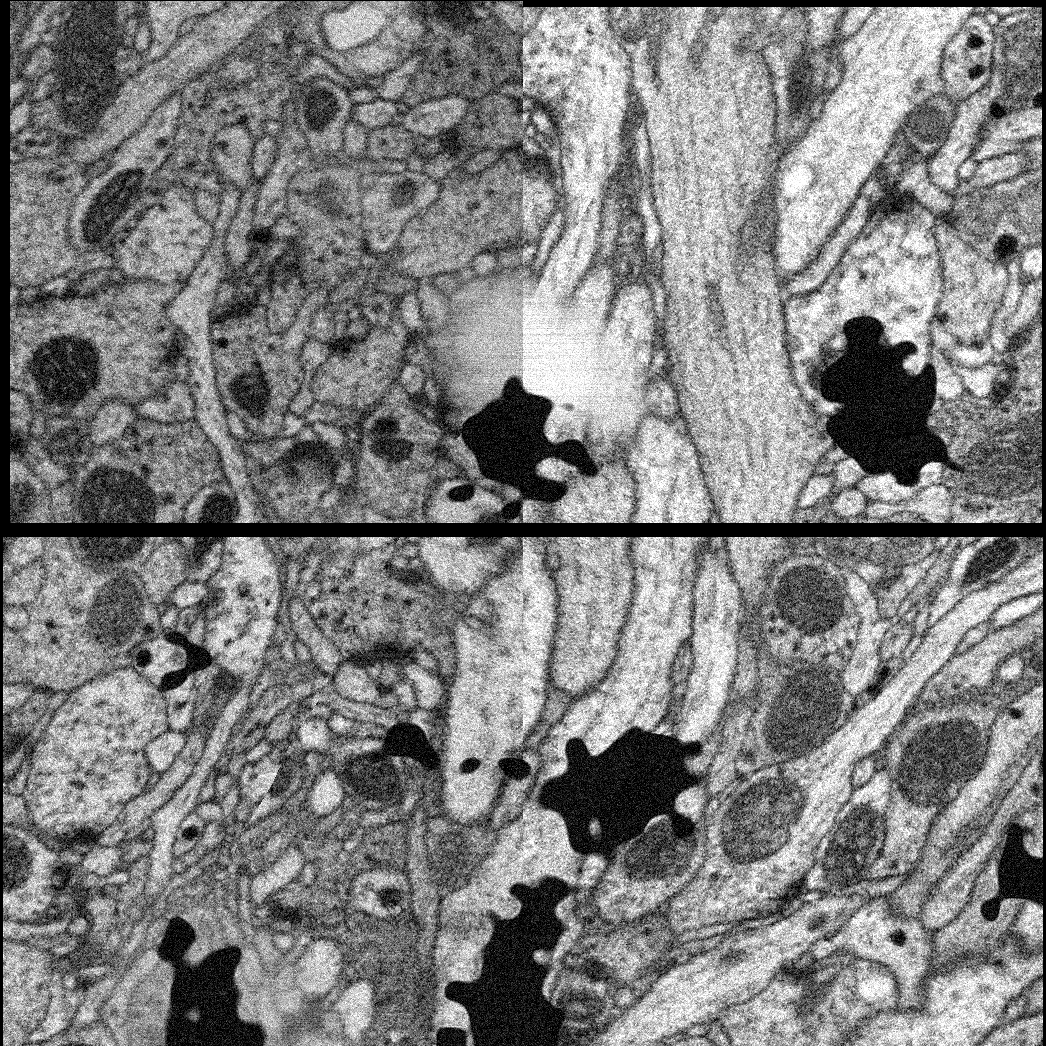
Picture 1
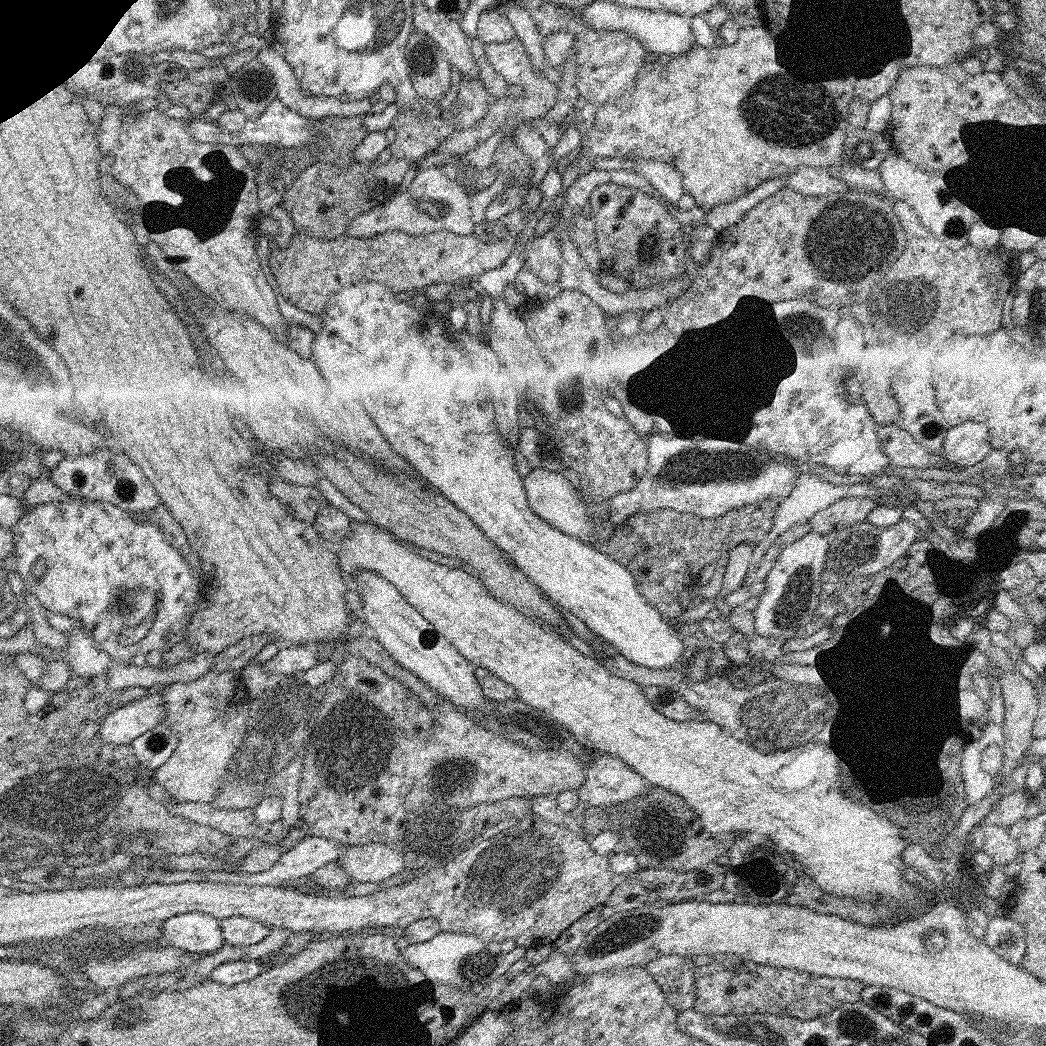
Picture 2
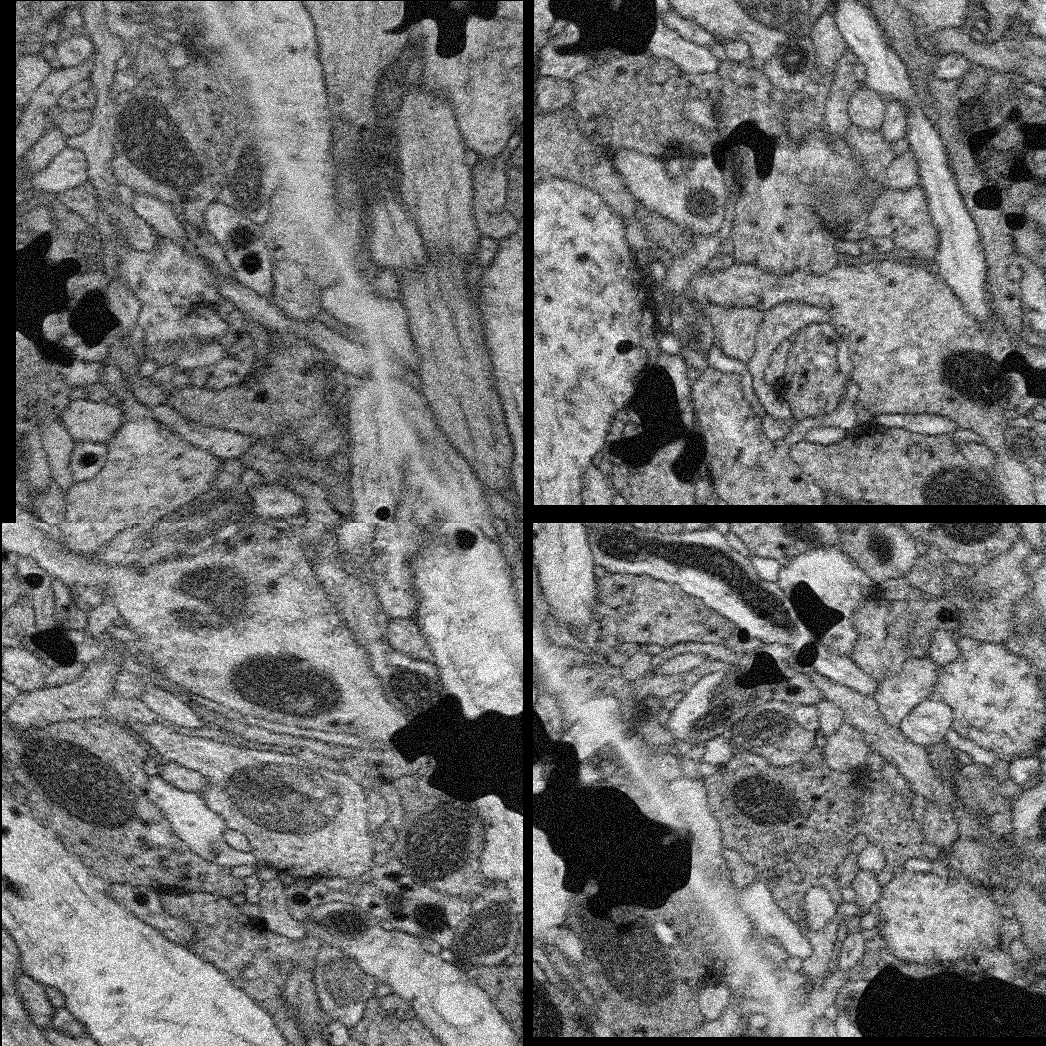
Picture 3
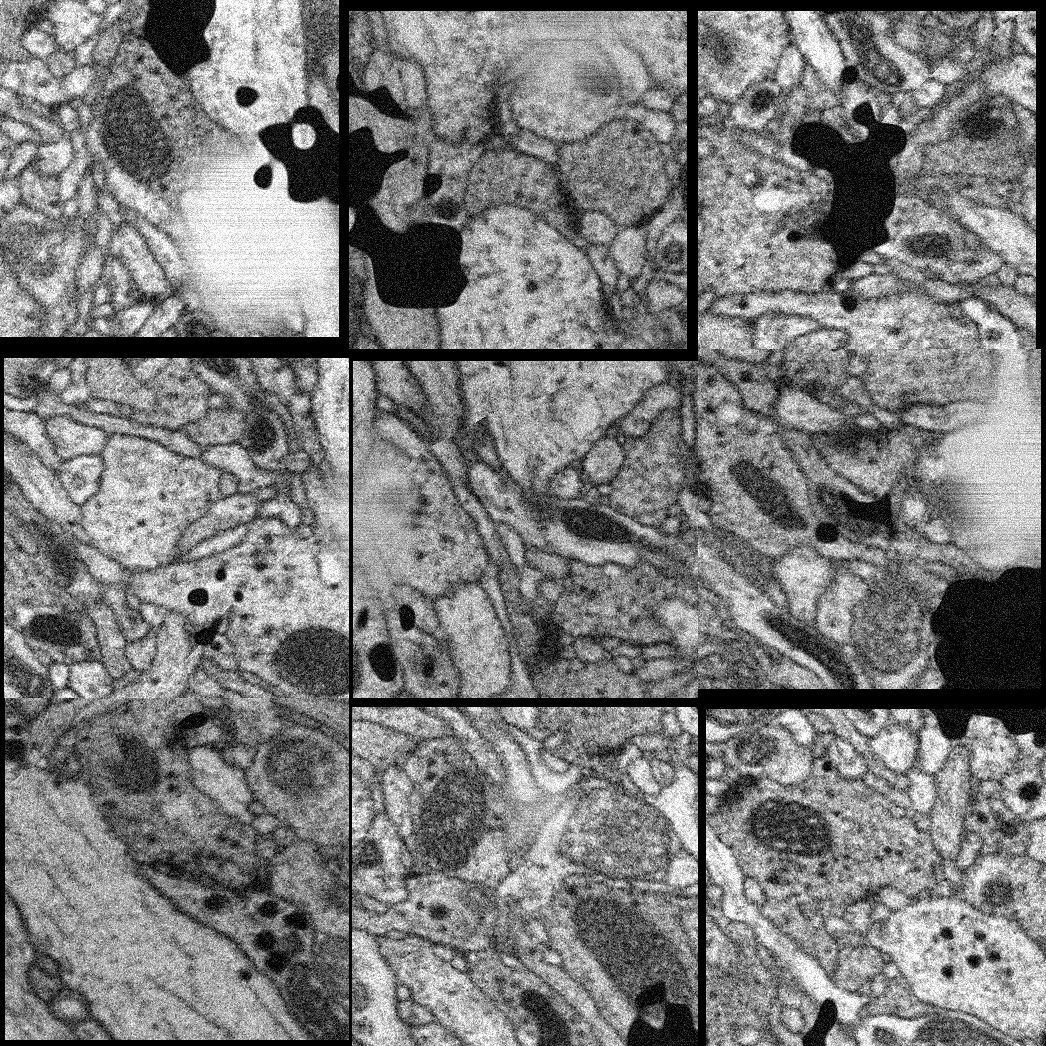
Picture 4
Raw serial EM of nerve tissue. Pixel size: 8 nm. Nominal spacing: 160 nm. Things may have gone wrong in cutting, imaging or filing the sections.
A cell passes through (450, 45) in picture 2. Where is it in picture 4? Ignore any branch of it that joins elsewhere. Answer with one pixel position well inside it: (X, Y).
(791, 70)

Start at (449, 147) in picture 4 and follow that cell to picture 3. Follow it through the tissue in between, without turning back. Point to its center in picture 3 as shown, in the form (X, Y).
(490, 184)

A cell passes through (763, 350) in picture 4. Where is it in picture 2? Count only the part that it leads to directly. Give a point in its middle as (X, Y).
(543, 256)

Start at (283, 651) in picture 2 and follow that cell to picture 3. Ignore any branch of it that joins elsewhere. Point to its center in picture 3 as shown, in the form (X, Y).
(273, 503)

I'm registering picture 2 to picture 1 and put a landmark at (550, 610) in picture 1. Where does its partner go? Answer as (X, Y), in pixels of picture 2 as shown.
(554, 598)

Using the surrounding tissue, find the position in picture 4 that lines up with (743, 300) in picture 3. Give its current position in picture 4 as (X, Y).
(728, 318)

